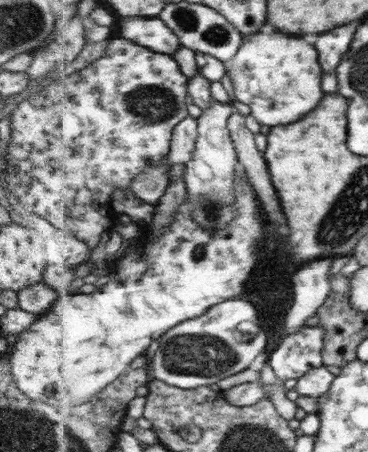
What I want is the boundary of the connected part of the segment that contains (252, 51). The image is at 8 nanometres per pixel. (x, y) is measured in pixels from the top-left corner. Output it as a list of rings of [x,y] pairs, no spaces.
[[[264,33],[243,36],[238,53],[230,61],[229,76],[235,99],[249,106],[251,114],[273,128],[294,123],[316,110],[326,93],[322,87],[325,71],[318,63],[318,51],[302,37],[286,33]]]

